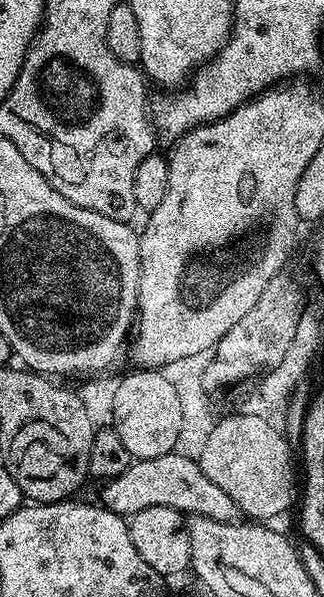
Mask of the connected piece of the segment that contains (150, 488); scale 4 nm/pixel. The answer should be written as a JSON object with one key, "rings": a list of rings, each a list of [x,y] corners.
{"rings":[[[176,453],[133,461],[122,476],[107,479],[103,486],[99,501],[105,510],[112,510],[121,516],[137,514],[142,512],[142,508],[165,506],[185,516],[201,514],[219,522],[235,522],[241,517],[238,504],[234,504],[234,500],[230,500],[230,496],[226,496],[226,492],[210,480],[210,476],[206,476],[206,472],[202,472],[199,461]]]}

